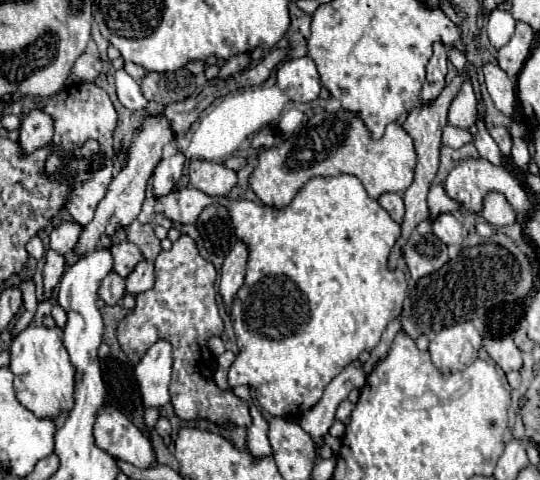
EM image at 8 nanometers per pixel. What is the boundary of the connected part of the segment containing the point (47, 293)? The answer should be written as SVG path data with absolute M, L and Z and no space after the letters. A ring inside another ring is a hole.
M47 251L47 261L45 261L45 269L43 269L43 299L41 301L49 301L49 297L53 295L55 287L59 285L59 279L63 275L63 267L65 267L65 261L59 253L55 251Z

